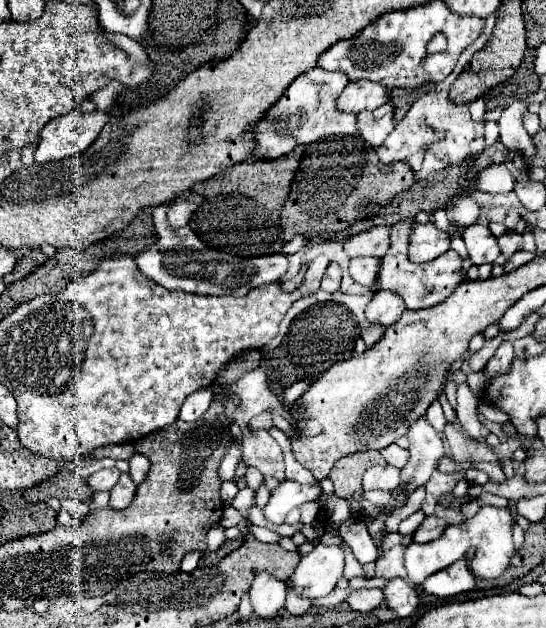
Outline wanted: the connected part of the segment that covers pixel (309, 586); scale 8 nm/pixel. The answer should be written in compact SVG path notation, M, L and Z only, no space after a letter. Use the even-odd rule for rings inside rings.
M315 546L311 554L303 556L299 566L295 568L295 572L285 580L287 590L293 592L295 596L301 598L321 598L327 596L337 580L343 576L343 552L339 546Z

